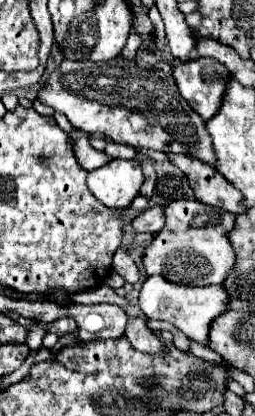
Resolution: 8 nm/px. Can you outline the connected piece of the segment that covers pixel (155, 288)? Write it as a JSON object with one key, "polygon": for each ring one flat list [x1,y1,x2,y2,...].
{"polygon":[[149,276,143,282,143,288,139,292,139,306,141,306,141,312,149,320,165,320,165,322,173,324,175,328,179,328,191,340,207,344,209,326,219,314,223,314,223,310,227,306,227,294,221,284,195,288,195,286,171,284,161,276]]}

